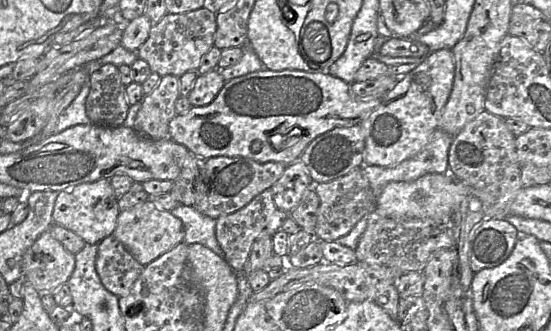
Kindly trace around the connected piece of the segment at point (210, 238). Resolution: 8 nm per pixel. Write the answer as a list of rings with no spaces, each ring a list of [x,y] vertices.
[[[179,205],[170,211],[184,226],[184,241],[188,245],[202,244],[216,254],[223,256],[215,232],[216,220],[202,214],[193,206]]]

